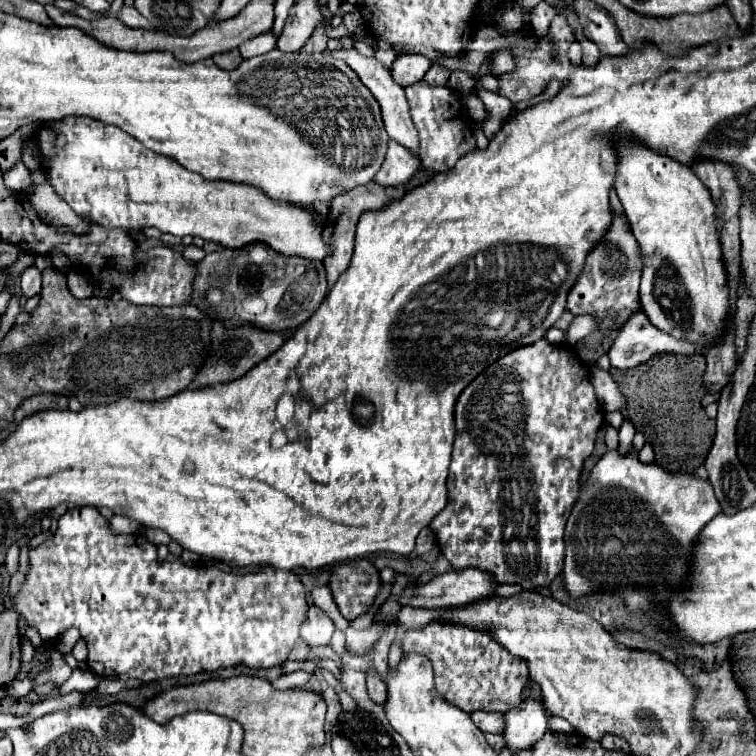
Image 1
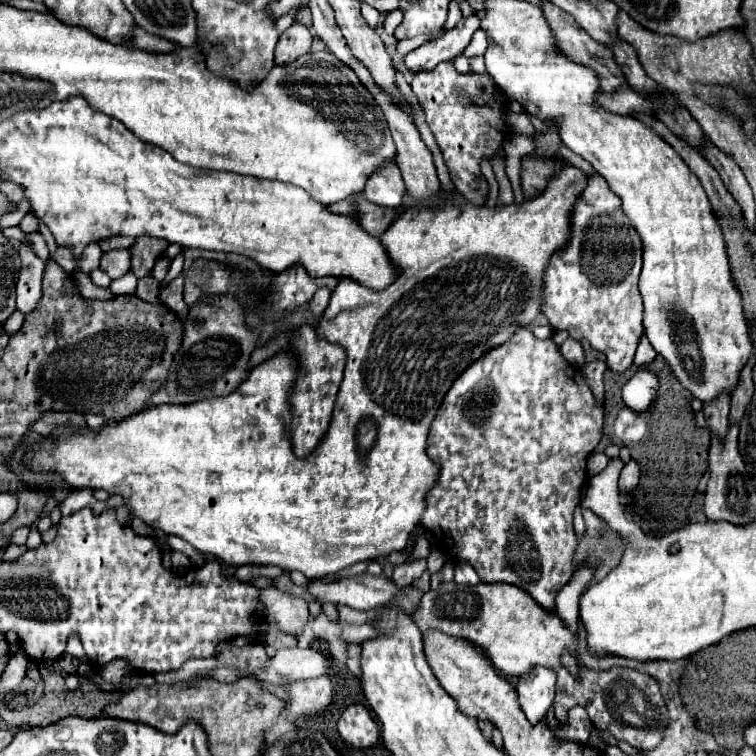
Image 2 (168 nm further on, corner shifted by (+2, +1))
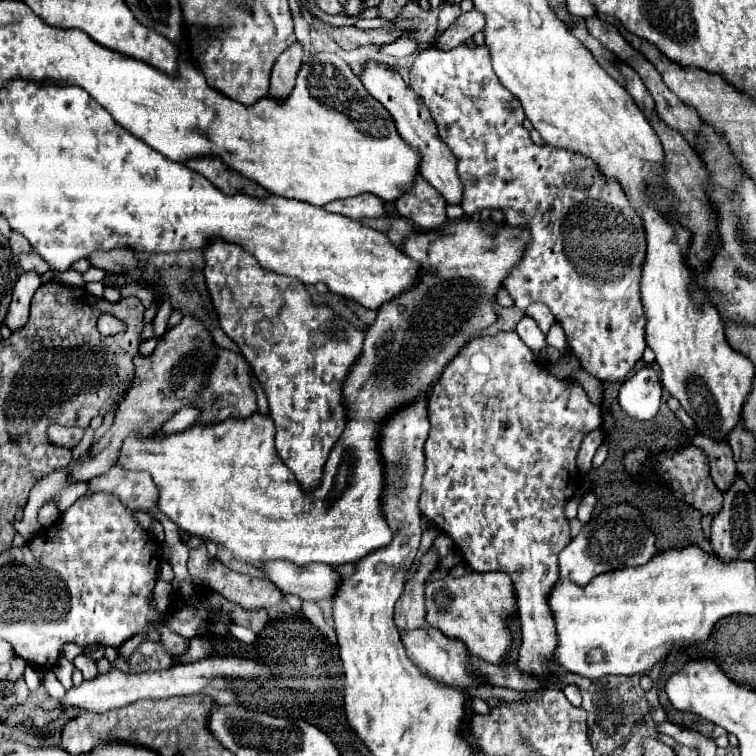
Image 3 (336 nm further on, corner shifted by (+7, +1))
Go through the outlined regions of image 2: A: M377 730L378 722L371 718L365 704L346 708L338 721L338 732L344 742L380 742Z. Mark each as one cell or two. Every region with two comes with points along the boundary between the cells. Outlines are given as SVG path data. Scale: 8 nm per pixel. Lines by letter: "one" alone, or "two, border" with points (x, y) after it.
A: one

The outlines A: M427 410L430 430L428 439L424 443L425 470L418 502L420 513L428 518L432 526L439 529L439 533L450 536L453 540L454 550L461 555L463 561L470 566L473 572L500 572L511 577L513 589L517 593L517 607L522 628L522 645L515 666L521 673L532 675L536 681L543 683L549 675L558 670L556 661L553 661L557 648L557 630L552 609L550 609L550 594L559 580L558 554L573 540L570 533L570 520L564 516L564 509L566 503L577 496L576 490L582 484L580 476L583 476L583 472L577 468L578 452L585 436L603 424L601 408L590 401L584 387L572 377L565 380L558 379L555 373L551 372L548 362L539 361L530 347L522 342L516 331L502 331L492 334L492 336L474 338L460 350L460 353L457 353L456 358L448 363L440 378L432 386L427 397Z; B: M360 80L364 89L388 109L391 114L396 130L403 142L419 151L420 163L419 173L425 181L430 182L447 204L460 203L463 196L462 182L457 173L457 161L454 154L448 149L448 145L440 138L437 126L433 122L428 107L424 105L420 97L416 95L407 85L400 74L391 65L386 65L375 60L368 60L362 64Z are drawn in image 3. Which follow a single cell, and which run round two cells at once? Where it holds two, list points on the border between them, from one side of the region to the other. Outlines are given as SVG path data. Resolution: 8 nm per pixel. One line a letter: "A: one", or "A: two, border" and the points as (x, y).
A: one
B: one

